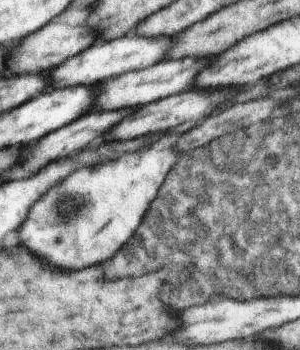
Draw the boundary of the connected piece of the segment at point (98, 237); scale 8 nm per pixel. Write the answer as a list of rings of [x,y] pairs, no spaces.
[[[164,137],[147,149],[118,155],[92,166],[78,167],[67,176],[66,182],[53,186],[29,210],[28,220],[18,230],[20,244],[30,248],[46,264],[58,270],[82,270],[114,258],[114,254],[138,232],[142,218],[146,216],[152,200],[158,196],[158,190],[164,184],[168,172],[183,155],[177,152],[176,143],[174,146],[172,143],[172,138]]]

